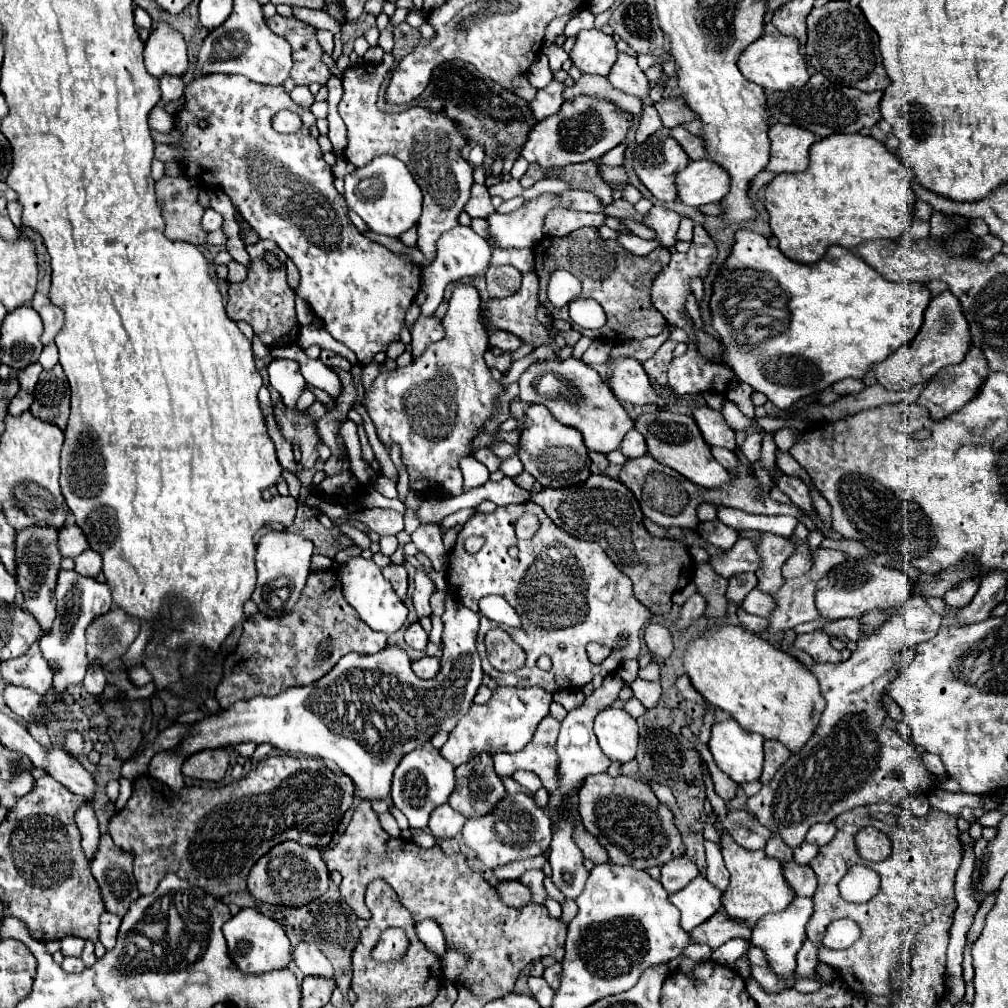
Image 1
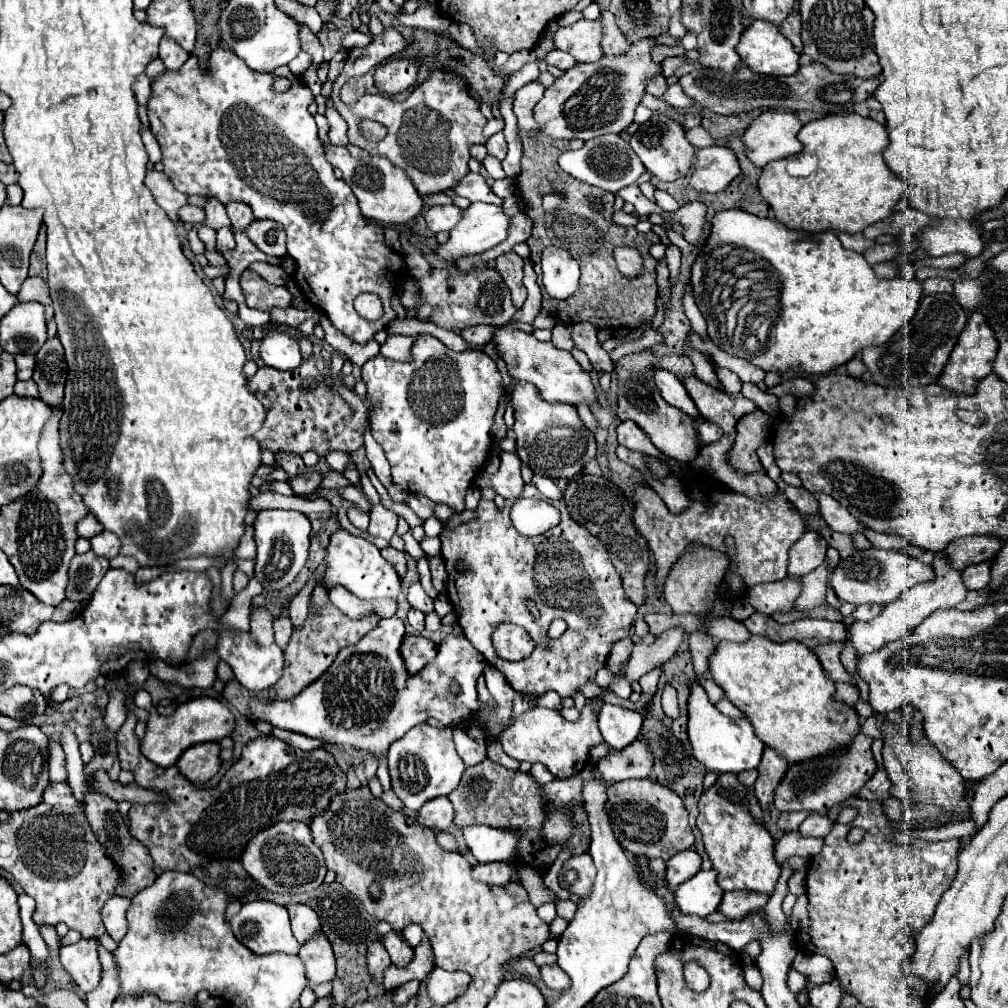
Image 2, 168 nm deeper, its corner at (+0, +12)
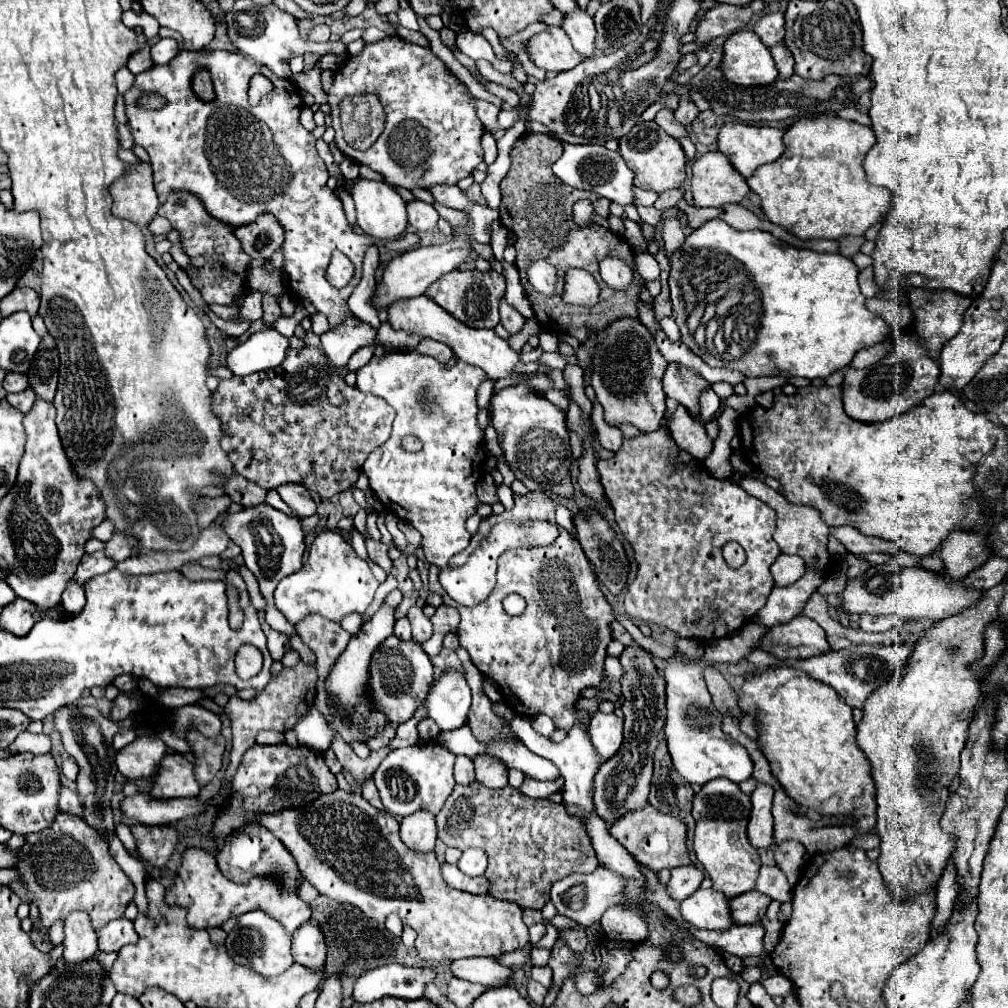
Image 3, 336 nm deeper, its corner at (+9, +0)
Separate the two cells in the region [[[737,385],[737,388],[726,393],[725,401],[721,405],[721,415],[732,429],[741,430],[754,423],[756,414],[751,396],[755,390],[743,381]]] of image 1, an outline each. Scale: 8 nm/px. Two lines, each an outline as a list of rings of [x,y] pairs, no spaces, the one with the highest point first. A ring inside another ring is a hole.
[[[743,381],[738,382],[737,385],[737,388],[726,393],[726,398],[732,403],[734,402],[743,415],[754,420],[756,414],[754,409],[755,406],[753,406],[753,402],[751,401],[751,396],[755,390],[753,390],[751,385],[743,383]]]
[[[725,398],[725,401],[723,401],[723,404],[721,405],[721,415],[723,415],[724,419],[728,422],[728,425],[734,430],[741,430],[754,423],[754,420],[747,418],[739,410],[737,405],[727,398]]]

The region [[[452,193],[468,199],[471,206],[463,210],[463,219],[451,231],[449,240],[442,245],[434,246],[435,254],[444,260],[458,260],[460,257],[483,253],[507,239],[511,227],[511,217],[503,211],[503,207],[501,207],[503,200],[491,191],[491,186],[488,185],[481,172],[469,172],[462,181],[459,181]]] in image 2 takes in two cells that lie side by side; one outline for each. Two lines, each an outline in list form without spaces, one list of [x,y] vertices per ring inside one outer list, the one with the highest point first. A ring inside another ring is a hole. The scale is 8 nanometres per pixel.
[[[469,172],[468,175],[463,177],[462,181],[459,181],[452,193],[458,195],[458,197],[464,197],[470,202],[482,202],[500,206],[503,204],[503,200],[491,191],[491,186],[488,185],[481,172]]]
[[[471,202],[471,206],[463,210],[463,219],[449,234],[449,240],[442,245],[437,244],[433,250],[435,254],[448,261],[483,253],[505,241],[509,235],[510,227],[511,217],[503,211],[503,207],[500,205]]]

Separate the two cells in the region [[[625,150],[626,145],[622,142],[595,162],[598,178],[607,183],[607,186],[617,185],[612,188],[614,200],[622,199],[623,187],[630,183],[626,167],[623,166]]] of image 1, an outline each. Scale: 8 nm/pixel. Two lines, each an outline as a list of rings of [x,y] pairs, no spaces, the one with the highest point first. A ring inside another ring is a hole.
[[[622,142],[621,144],[617,145],[617,147],[613,148],[609,152],[605,153],[603,157],[596,160],[596,165],[610,165],[617,166],[622,165],[624,160],[624,153],[626,150],[626,145]]]
[[[601,164],[597,165],[596,169],[598,178],[607,183],[607,186],[617,185],[617,187],[612,188],[614,200],[622,199],[623,187],[627,187],[630,183],[626,167],[623,164],[611,167],[610,165]]]

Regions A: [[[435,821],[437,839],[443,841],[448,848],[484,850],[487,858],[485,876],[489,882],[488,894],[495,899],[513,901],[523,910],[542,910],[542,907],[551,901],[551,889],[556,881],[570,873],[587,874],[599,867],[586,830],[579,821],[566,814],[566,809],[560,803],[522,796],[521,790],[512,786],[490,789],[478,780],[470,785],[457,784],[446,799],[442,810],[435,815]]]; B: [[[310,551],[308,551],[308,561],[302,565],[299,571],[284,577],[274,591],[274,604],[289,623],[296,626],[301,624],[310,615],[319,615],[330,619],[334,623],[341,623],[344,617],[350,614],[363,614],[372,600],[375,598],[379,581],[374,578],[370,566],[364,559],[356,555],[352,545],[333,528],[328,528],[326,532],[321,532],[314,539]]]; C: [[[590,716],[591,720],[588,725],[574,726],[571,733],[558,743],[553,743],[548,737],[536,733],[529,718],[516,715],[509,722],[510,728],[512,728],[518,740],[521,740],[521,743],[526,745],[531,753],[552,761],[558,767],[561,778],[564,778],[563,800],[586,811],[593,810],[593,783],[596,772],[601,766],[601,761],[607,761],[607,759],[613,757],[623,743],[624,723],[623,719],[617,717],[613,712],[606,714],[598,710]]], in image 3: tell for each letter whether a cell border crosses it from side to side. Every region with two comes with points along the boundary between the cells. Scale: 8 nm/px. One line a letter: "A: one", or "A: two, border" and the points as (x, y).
A: one
B: one
C: two, border (587, 725), (587, 734), (600, 761)

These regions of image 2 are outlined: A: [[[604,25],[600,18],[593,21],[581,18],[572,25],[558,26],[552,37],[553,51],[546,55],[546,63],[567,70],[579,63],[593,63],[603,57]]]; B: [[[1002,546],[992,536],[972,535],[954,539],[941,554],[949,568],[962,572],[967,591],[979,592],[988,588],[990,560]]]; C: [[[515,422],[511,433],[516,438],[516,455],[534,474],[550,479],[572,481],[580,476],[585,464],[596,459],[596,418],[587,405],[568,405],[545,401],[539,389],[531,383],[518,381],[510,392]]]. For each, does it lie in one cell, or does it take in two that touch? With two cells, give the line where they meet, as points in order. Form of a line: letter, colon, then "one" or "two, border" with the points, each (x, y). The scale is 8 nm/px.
A: two, border (554, 49), (564, 50), (578, 61)
B: two, border (989, 561), (969, 564), (961, 571)
C: two, border (575, 406), (578, 416), (593, 433)

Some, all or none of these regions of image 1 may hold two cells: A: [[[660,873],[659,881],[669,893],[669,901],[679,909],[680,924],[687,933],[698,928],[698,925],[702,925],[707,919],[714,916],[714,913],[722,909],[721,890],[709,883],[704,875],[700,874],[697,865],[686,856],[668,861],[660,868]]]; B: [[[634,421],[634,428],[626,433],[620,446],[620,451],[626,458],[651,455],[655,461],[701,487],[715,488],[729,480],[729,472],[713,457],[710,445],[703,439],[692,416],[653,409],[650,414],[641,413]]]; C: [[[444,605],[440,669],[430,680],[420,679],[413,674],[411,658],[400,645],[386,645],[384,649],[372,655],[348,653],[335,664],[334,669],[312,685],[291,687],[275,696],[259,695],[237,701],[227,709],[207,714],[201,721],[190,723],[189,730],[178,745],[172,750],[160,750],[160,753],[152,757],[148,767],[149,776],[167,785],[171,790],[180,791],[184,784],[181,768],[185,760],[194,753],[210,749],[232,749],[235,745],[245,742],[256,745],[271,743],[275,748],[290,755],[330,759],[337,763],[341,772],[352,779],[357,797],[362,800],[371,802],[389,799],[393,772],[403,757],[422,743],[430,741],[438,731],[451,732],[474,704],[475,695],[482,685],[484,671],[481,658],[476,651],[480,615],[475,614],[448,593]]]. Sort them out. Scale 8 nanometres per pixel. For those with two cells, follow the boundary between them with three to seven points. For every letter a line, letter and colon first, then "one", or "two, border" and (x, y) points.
A: two, border (700, 874), (682, 888), (669, 894)
B: two, border (633, 428), (643, 437), (648, 453)
C: one

